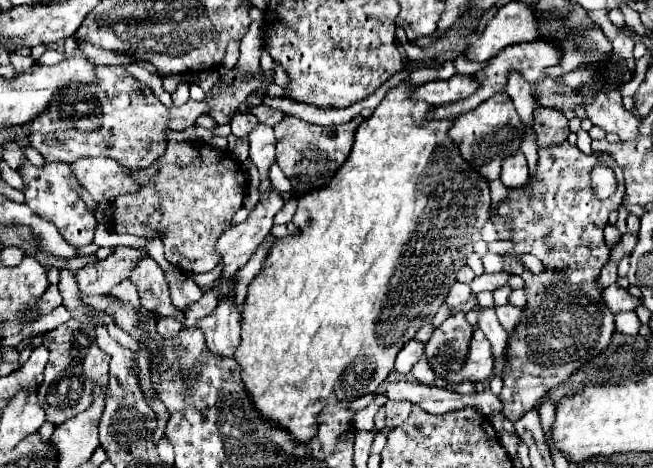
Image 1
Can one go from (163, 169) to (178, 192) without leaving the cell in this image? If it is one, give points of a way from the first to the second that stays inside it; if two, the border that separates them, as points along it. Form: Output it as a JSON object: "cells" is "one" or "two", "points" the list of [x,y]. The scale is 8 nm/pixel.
{"cells":"one","points":[[164,184]]}

